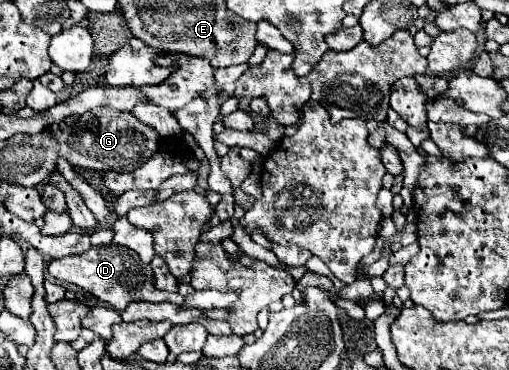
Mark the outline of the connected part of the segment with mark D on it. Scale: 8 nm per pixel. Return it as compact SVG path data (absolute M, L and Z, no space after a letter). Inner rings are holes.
M118 245L92 247L90 251L86 251L86 255L70 255L66 259L50 261L48 271L52 277L74 283L82 291L92 293L94 297L110 303L118 311L122 311L122 307L126 307L126 303L132 303L134 299L146 299L154 303L170 301L174 305L184 303L184 297L180 293L158 291L154 287L152 267L148 263L142 263L142 259L138 259L138 255L134 255L134 251L130 251L128 247L118 247Z

